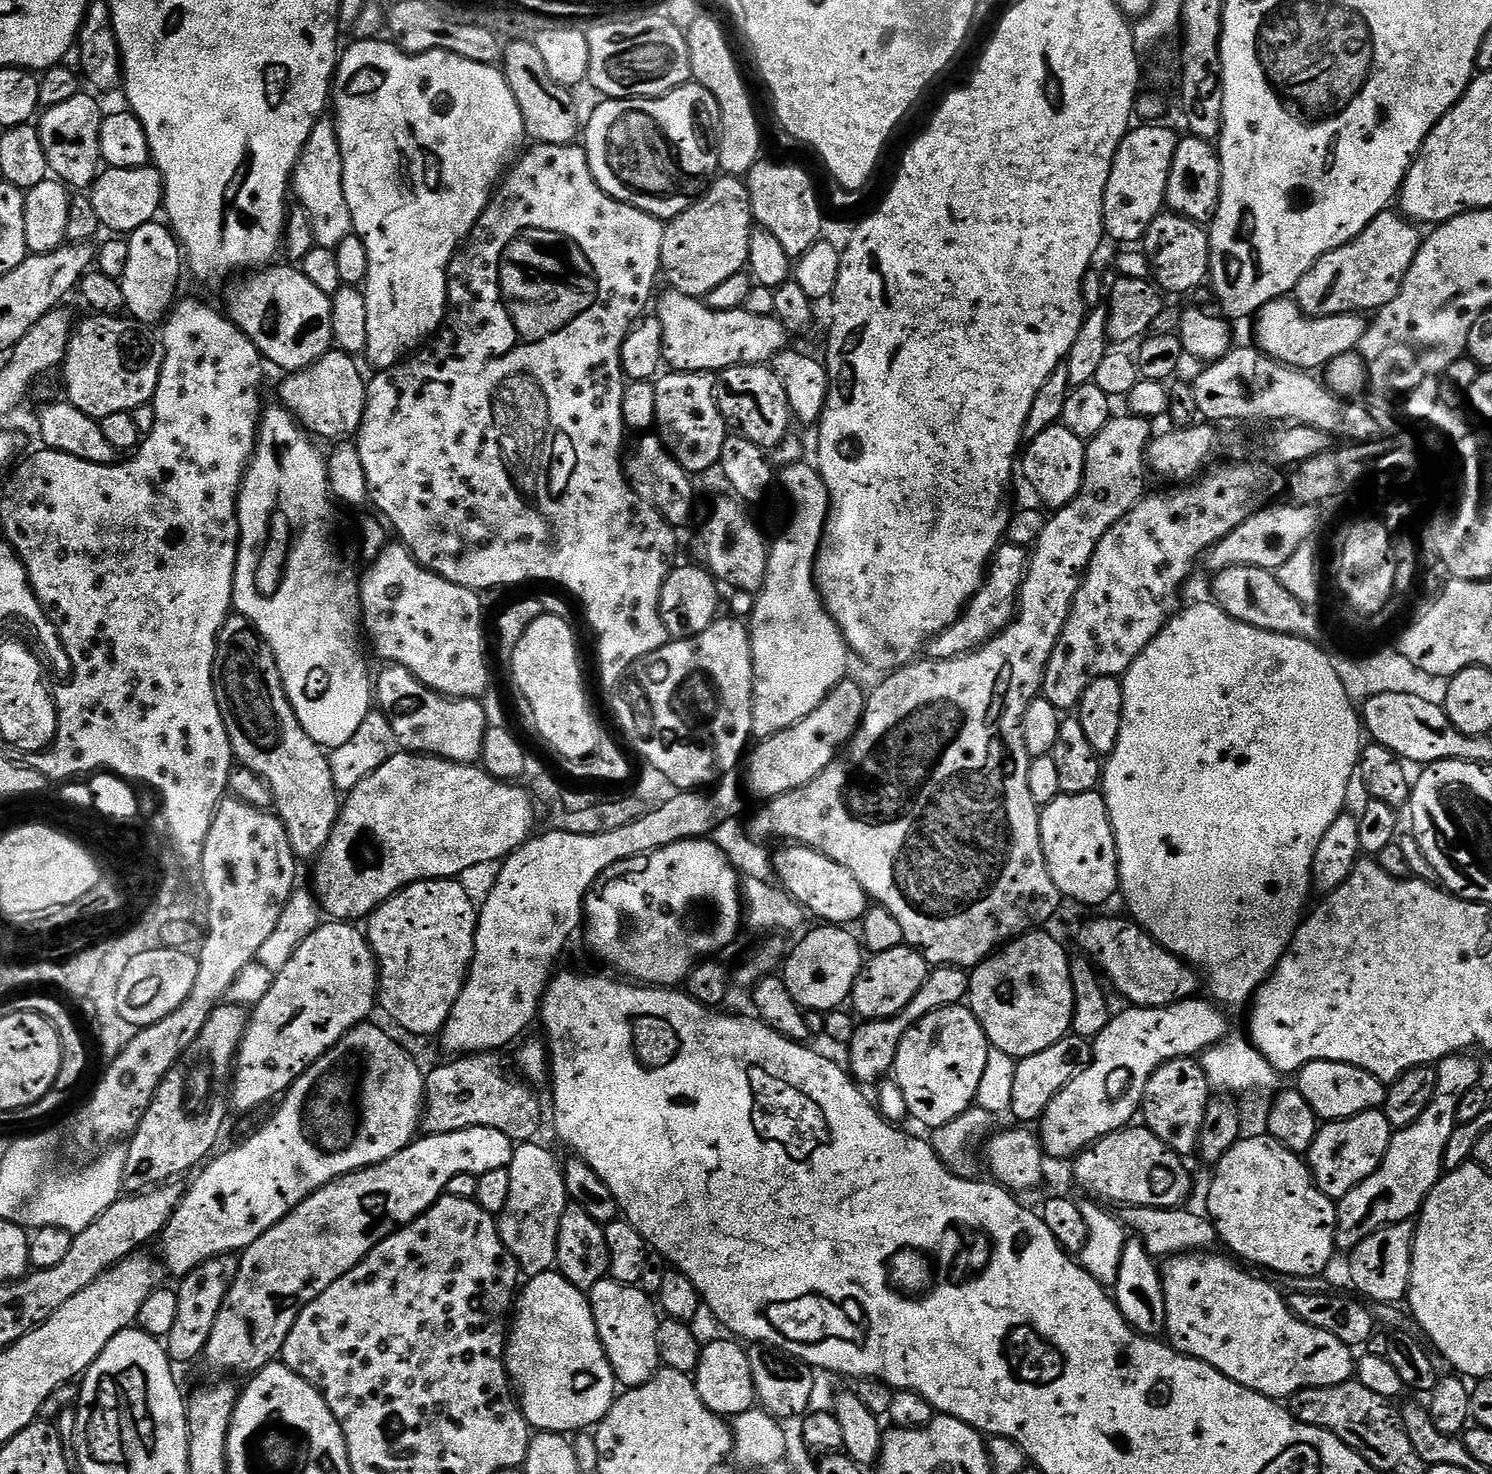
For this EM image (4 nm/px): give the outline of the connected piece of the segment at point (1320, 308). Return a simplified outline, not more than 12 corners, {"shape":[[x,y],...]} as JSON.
{"shape":[[1399,211],[1318,258],[1307,316],[1372,314],[1394,298],[1422,232]]}

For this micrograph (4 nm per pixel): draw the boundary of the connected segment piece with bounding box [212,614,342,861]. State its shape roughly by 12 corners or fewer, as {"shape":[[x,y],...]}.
{"shape":[[245,616],[216,635],[212,681],[233,757],[261,776],[301,861],[342,796]]}

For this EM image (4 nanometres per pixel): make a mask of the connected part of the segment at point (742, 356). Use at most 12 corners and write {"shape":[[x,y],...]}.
{"shape":[[665,291],[654,308],[674,372],[767,365],[789,347],[775,315],[719,312]]}

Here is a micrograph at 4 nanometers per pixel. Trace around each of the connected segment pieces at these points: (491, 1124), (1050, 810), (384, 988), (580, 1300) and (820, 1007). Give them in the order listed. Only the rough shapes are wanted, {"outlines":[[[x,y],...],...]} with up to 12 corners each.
{"outlines":[[[460,1054],[424,1077],[428,1136],[502,1130],[532,1142],[533,1085],[499,1055]],[[1099,791],[1040,808],[1054,886],[1080,904],[1117,895],[1120,863]],[[459,879],[379,904],[378,1004],[443,1032],[468,979],[478,904]],[[556,1270],[515,1301],[504,1350],[520,1411],[576,1434],[618,1385],[589,1297]],[[847,927],[799,937],[782,975],[801,1008],[849,1003],[866,963]]]}

